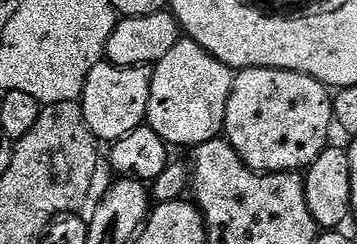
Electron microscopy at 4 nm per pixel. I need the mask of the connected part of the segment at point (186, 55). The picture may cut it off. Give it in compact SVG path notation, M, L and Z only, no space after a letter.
M184 36L178 44L174 44L167 56L162 56L155 66L151 67L152 83L150 84L150 104L146 125L154 128L158 136L168 143L169 147L188 146L195 148L206 144L206 140L221 137L226 120L226 104L230 100L234 71L231 66L222 64L206 48L202 48L191 38Z

